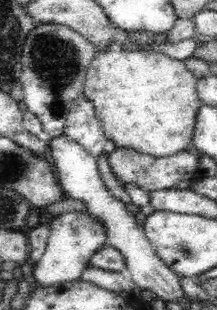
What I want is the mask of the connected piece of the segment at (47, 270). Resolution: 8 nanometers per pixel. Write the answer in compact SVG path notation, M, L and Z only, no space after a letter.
M87 209L58 213L52 217L49 224L50 235L47 236L47 247L34 266L33 286L36 287L49 287L56 283L80 280L82 271L89 265L92 255L108 247L110 243L108 227L96 215L90 215Z

